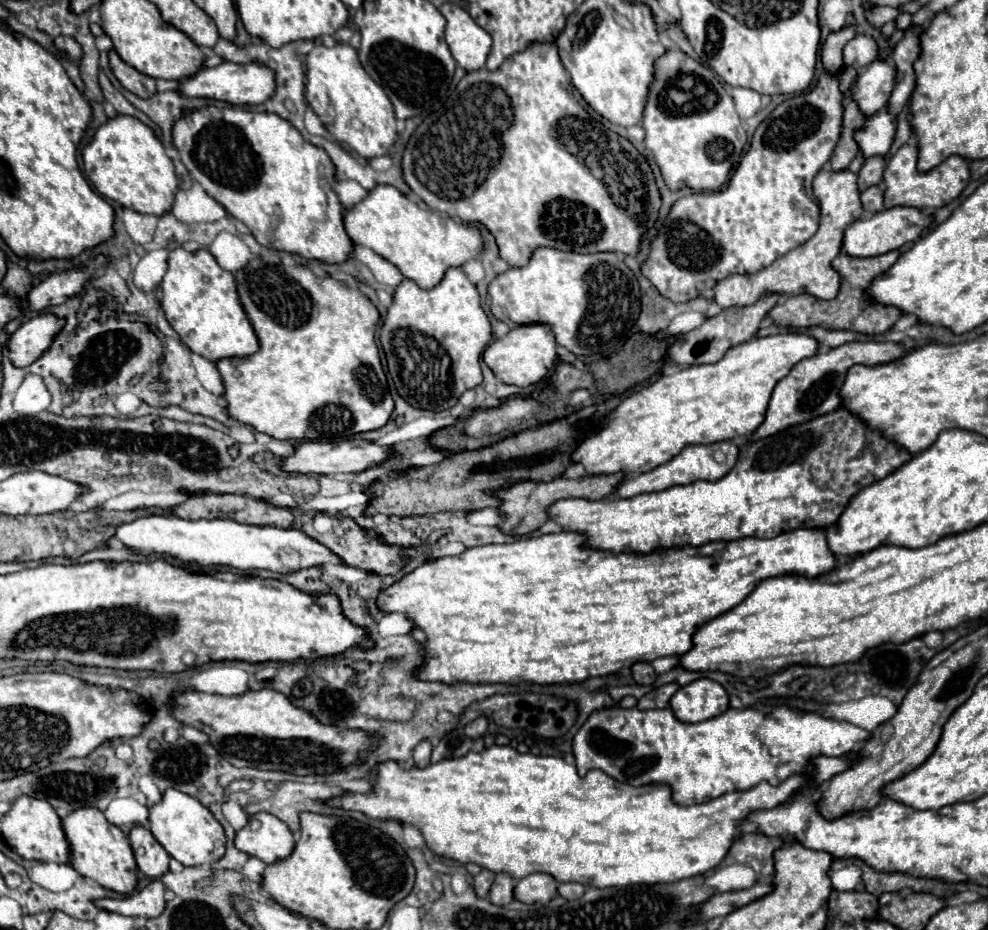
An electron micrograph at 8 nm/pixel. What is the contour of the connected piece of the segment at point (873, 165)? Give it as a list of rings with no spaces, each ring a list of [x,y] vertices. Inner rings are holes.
[[[880,155],[868,157],[862,165],[862,169],[858,171],[858,187],[864,191],[872,185],[878,185],[882,181],[884,169],[886,169],[886,159],[884,157],[880,157]]]

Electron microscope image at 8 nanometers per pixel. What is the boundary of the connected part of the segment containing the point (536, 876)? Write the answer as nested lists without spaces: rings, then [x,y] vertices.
[[[532,873],[514,885],[514,899],[532,905],[532,903],[548,903],[556,895],[556,879],[546,873]]]

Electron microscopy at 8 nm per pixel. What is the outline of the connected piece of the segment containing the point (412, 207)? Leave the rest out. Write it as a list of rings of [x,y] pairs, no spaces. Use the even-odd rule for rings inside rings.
[[[392,185],[374,187],[366,199],[346,211],[344,227],[354,245],[368,247],[382,255],[422,289],[436,287],[450,267],[462,267],[464,263],[478,259],[484,251],[484,239],[478,227],[458,223],[446,213],[422,209]]]

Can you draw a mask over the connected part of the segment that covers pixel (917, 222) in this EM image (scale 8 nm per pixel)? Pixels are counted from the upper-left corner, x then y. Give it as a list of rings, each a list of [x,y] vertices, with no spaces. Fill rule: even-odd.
[[[890,207],[884,209],[880,213],[868,215],[864,219],[854,221],[844,235],[844,245],[842,245],[842,253],[852,255],[852,257],[874,257],[874,255],[882,255],[894,249],[904,247],[910,241],[916,241],[924,229],[932,227],[934,223],[934,215],[932,213],[924,213],[918,207]]]

